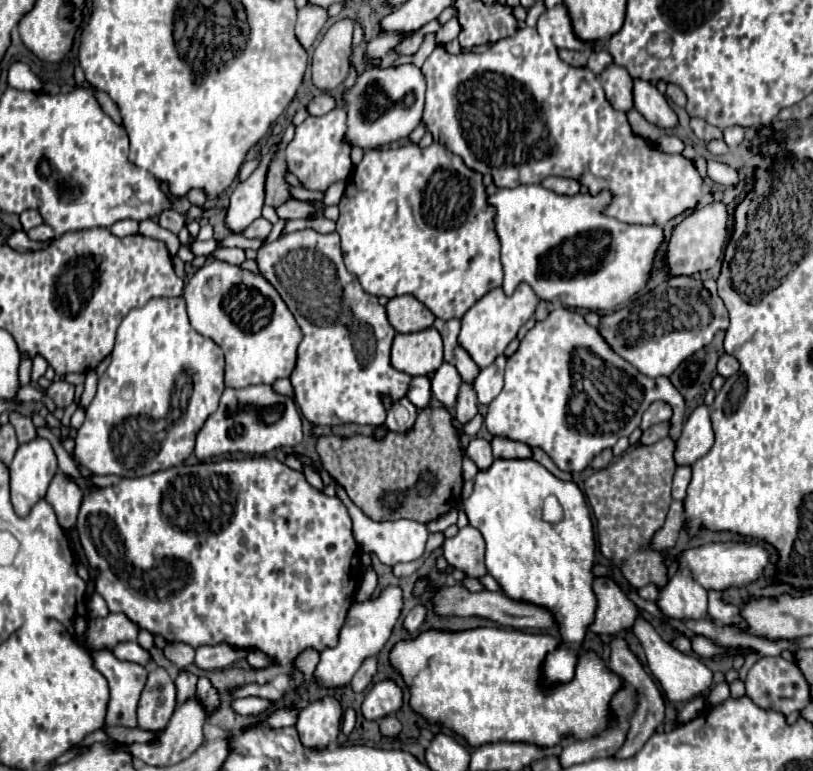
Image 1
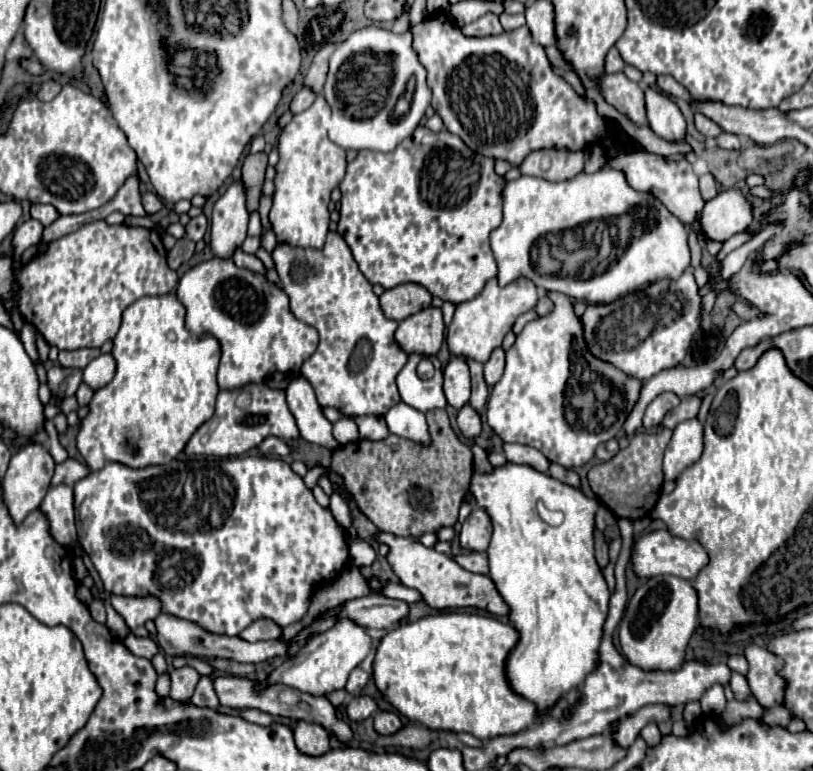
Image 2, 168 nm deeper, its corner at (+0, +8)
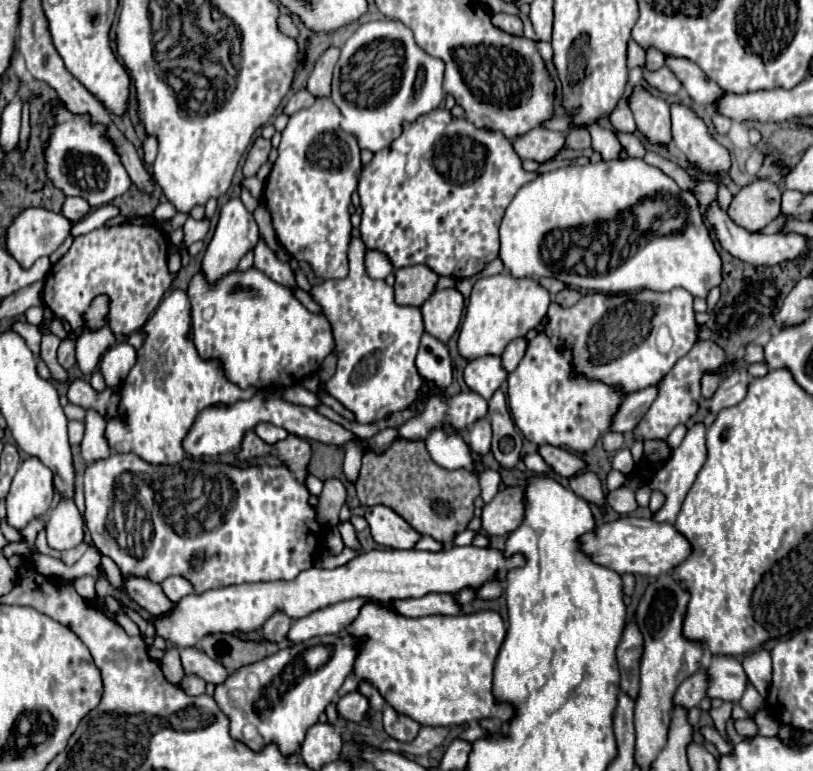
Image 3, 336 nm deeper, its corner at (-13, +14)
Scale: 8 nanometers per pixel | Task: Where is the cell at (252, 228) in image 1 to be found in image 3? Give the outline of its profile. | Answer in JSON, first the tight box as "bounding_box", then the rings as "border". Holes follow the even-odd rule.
{"bounding_box":[266,98,360,278],"border":[[[316,98],[310,108],[290,116],[288,126],[282,132],[278,146],[278,160],[266,184],[266,206],[272,212],[272,222],[280,244],[300,262],[308,262],[318,278],[344,278],[348,272],[348,242],[350,242],[350,196],[356,190],[360,178],[360,148],[348,132],[340,128],[342,114],[332,98]]]}

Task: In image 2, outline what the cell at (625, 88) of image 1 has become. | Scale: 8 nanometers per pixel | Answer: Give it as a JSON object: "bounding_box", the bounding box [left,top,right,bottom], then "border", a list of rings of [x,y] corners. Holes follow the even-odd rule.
{"bounding_box":[601,72,645,126],"border":[[[623,72],[605,74],[601,82],[603,98],[615,106],[621,114],[625,114],[635,126],[645,126],[645,94],[641,84],[629,80]]]}

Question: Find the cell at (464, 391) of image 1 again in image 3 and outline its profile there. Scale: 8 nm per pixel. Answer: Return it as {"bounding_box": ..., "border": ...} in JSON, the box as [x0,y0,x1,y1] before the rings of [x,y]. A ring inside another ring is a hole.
{"bounding_box":[468,418,492,454],"border":[[[480,418],[474,422],[474,426],[468,432],[468,440],[470,440],[470,448],[476,454],[486,454],[490,450],[490,440],[492,440],[492,426],[488,418]]]}

